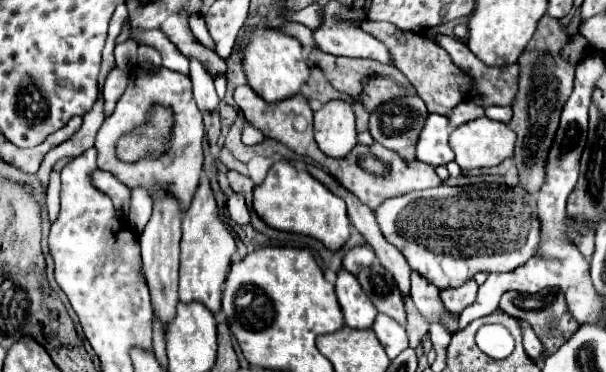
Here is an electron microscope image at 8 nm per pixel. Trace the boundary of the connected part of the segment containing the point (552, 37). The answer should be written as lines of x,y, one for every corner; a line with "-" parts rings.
542,16
532,40
528,42
526,50
518,58
520,78
518,78
518,92
512,102
514,108
512,130
518,134
514,160
520,174
520,184
530,194
536,194
544,182
544,158
548,156
552,138
556,134
560,110
574,86
576,64
562,58
562,48
570,42
570,38
572,34
564,32
558,20
550,16

